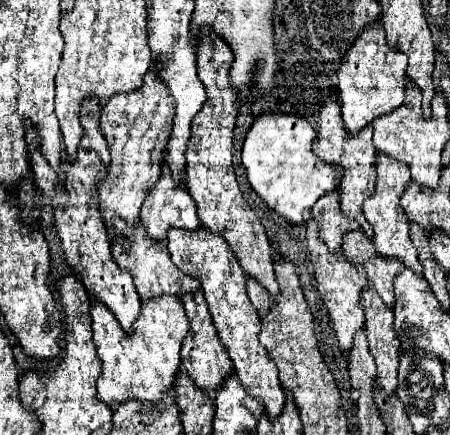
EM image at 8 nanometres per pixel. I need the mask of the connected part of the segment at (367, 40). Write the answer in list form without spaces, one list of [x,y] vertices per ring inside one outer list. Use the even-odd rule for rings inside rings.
[[[382,20],[368,24],[364,32],[348,48],[338,68],[338,92],[342,100],[342,118],[350,134],[358,134],[380,114],[392,112],[404,102],[406,90],[406,56],[392,48],[386,40]]]

